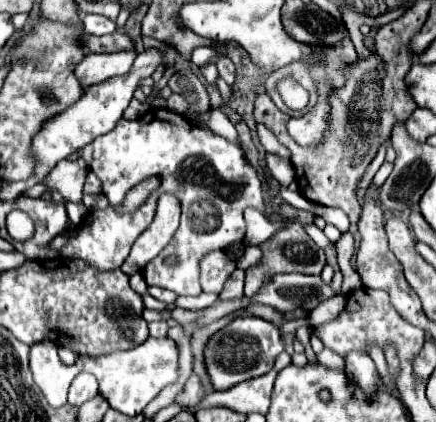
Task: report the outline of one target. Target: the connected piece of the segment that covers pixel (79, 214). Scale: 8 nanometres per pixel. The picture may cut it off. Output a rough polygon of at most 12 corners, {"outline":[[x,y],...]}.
{"outline":[[68,202],[70,223],[81,225],[89,212],[83,203]]}

